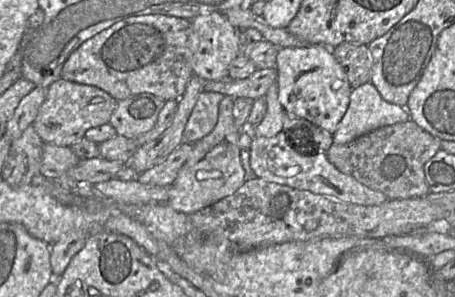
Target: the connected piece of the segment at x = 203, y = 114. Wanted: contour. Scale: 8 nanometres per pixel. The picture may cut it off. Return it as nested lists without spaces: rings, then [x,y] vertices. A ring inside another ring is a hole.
[[[202,91],[183,131],[183,142],[193,144],[207,136],[216,126],[219,103],[224,95],[218,92]]]

